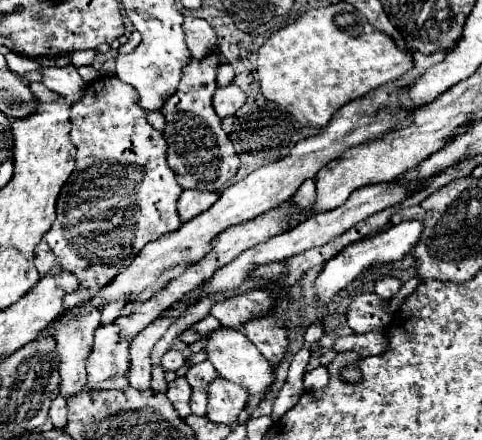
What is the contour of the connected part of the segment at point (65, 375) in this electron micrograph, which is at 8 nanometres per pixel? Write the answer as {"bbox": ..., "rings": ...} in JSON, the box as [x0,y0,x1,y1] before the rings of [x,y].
{"bbox":[55,308,100,399],"rings":[[[94,308],[90,314],[74,322],[69,322],[55,331],[59,361],[59,393],[69,399],[83,391],[85,387],[85,359],[93,347],[94,333],[100,325],[100,309]]]}

